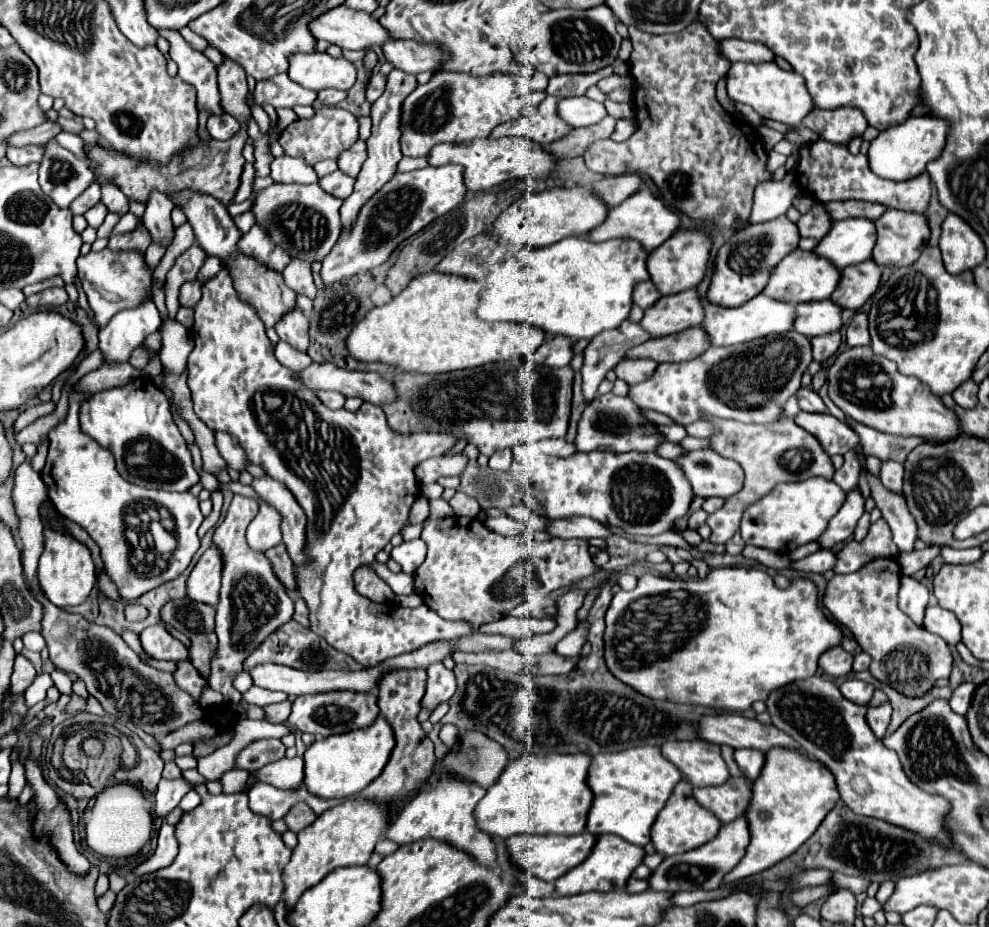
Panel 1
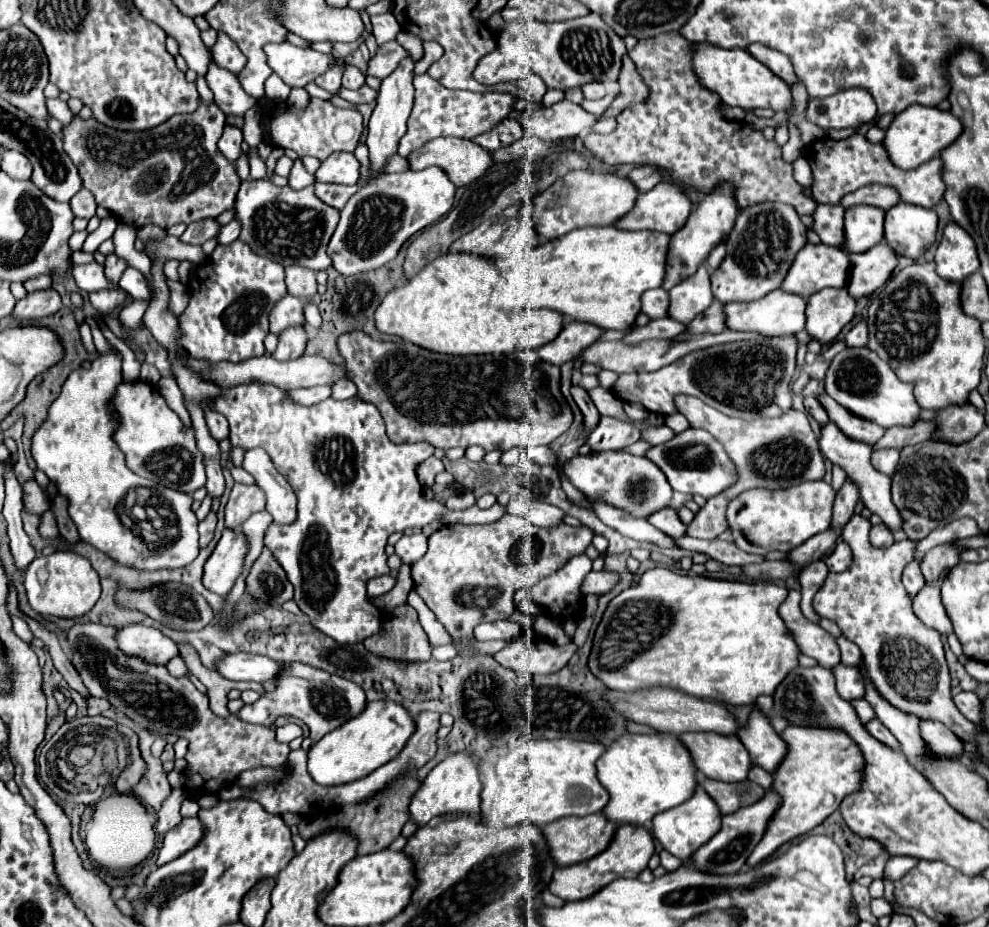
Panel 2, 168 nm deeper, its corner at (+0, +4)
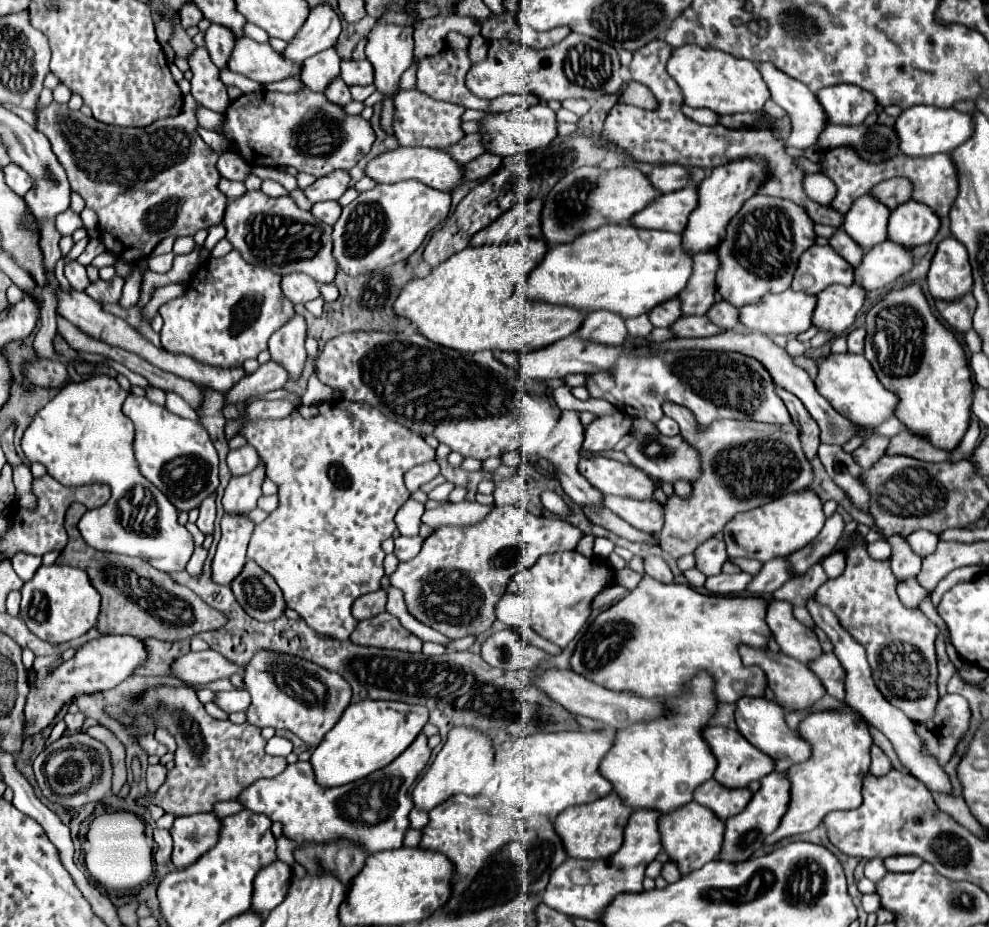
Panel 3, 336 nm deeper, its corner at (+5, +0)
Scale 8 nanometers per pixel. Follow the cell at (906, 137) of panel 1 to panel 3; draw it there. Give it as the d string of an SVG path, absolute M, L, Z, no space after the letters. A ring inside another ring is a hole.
M916 105L896 119L894 123L900 151L908 157L930 157L936 153L950 153L958 145L962 145L972 135L972 117L968 113L960 113L954 109L938 109L928 105Z

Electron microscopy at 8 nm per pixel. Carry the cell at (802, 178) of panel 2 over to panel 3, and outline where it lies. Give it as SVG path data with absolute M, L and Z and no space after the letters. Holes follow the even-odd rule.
M806 175L804 177L804 193L818 201L820 205L830 205L836 195L836 185L826 175Z

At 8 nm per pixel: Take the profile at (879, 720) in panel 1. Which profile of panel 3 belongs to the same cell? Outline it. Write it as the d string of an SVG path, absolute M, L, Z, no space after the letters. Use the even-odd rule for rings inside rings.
M872 745L872 765L870 765L870 773L882 775L882 773L888 773L890 769L892 769L892 763L890 763L888 755L878 745Z

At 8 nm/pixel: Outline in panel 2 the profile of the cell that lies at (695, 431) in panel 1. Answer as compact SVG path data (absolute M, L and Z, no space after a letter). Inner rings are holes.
M681 413L667 415L667 417L665 417L665 425L667 425L669 429L673 429L675 433L679 433L679 431L683 431L683 429L689 427L689 425L687 425L687 419L685 419Z

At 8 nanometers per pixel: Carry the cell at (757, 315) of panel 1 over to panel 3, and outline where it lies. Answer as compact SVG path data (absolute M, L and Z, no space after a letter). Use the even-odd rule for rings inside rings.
M792 289L778 293L778 295L766 295L758 303L744 305L740 309L740 325L748 331L758 331L764 335L798 335L812 327L812 311L816 307L816 297L806 293L796 293Z

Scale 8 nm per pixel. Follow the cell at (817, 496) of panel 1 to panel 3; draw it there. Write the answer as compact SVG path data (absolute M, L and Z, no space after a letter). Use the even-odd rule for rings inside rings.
M802 489L796 493L786 493L758 509L750 509L746 513L738 513L724 527L724 543L730 557L746 557L758 559L762 563L772 557L786 557L804 545L808 545L824 525L822 501L812 489Z

